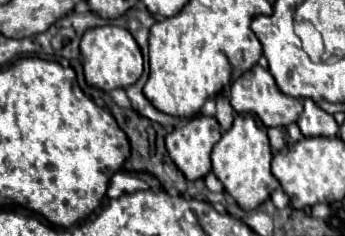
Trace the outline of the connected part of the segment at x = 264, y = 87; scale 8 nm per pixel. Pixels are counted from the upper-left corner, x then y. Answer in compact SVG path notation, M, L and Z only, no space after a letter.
M254 65L252 69L248 69L244 75L240 75L230 89L230 105L234 107L236 113L254 113L260 117L260 121L266 127L286 127L290 123L294 123L302 111L302 103L294 97L284 95L278 87L274 77L270 75L268 69Z

